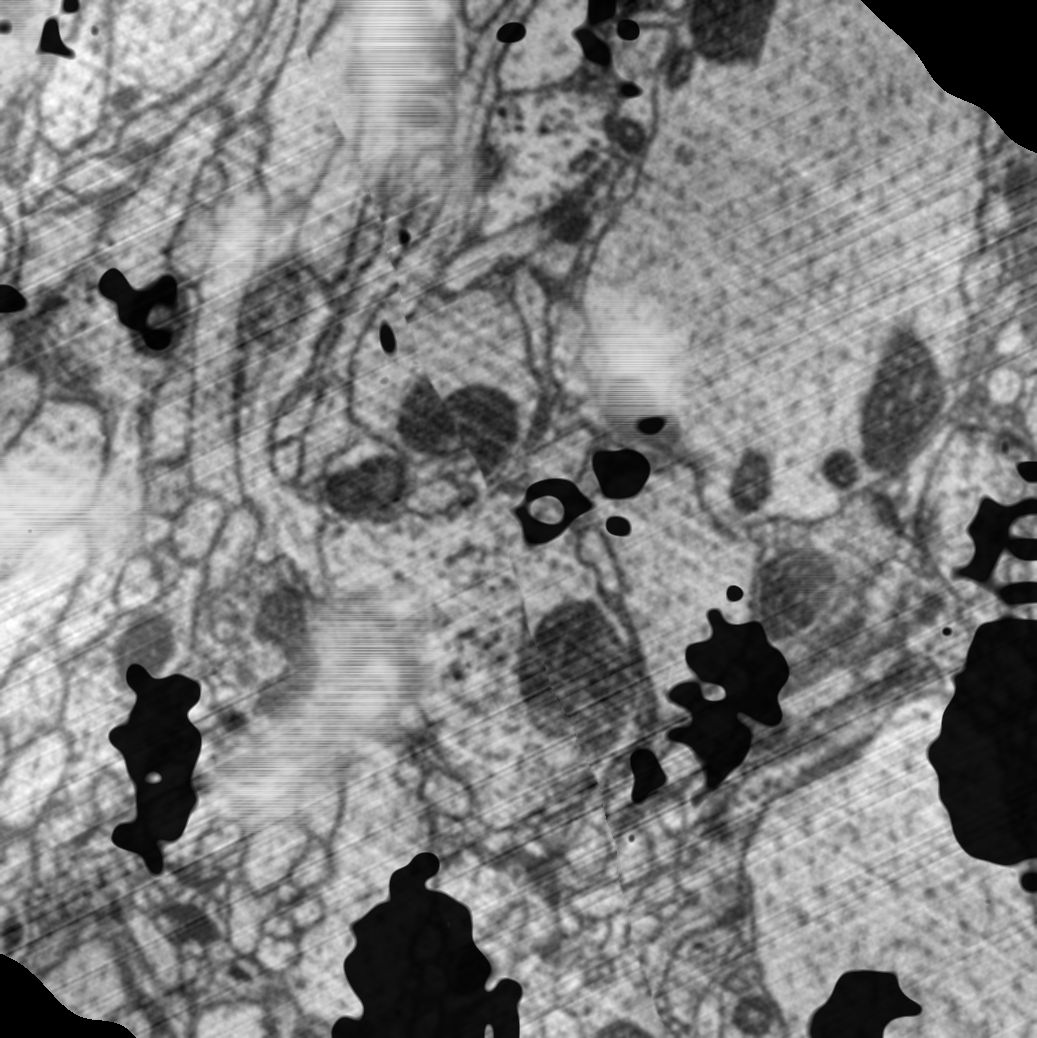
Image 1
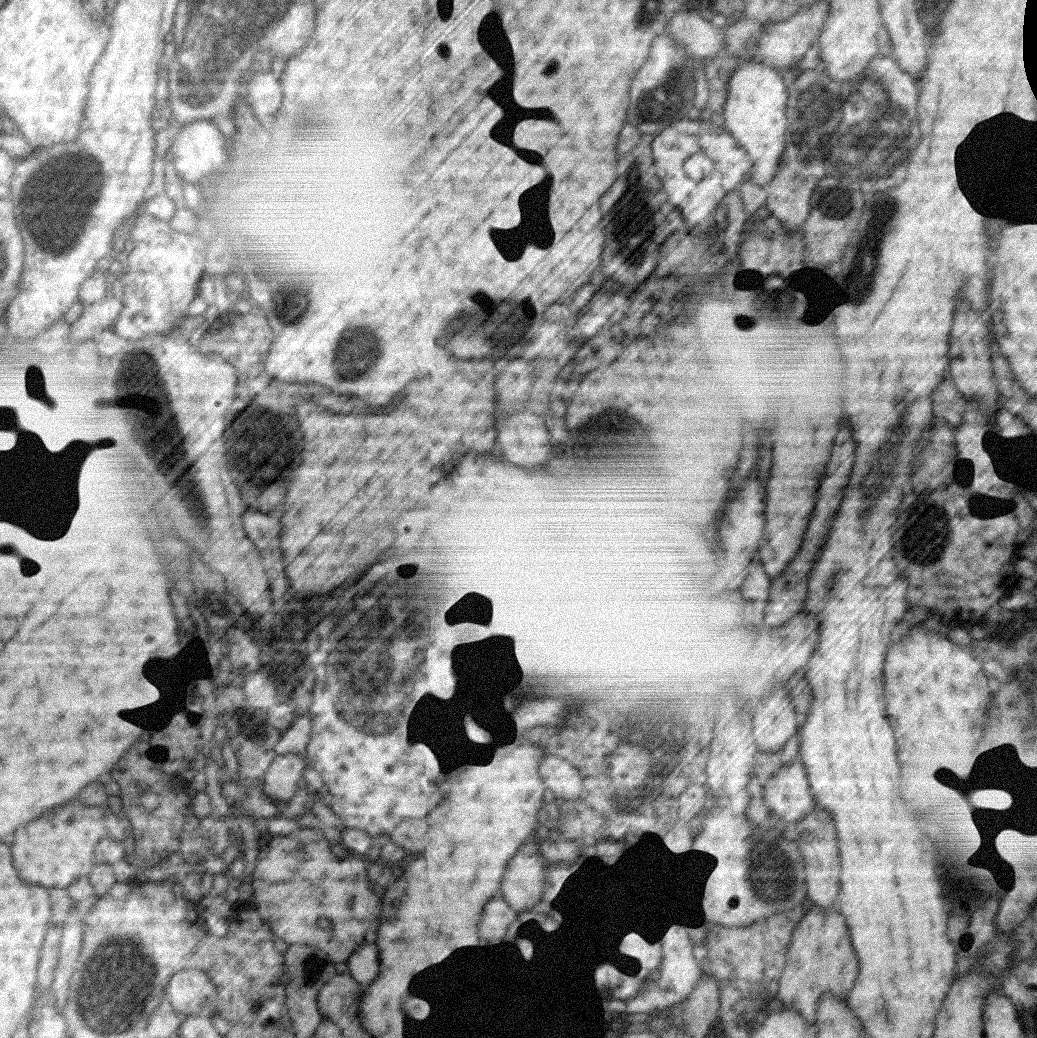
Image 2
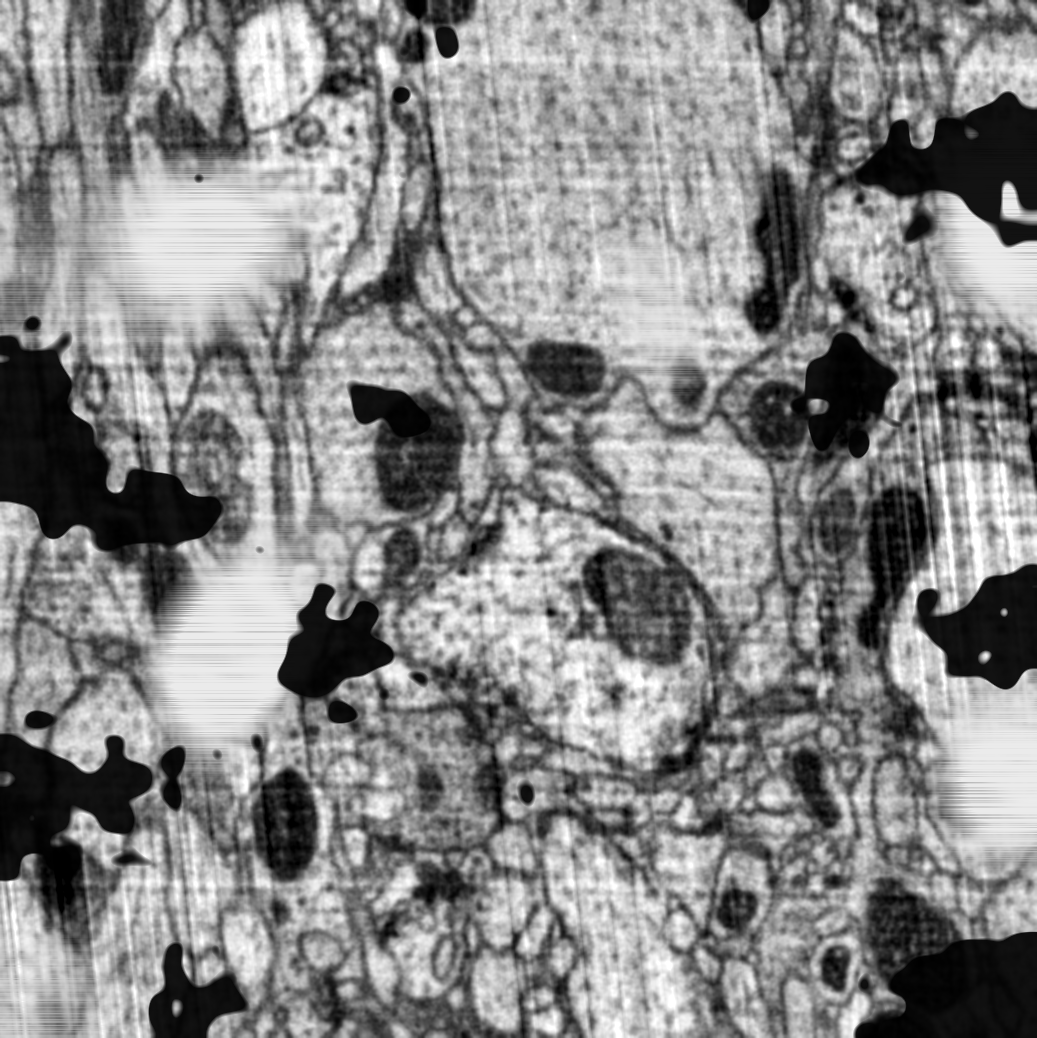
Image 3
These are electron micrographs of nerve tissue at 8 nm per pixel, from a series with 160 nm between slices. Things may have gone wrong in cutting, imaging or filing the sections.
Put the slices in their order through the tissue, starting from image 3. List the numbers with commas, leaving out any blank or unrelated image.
3, 1, 2

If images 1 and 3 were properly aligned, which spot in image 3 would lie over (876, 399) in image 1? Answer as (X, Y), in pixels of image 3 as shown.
(746, 217)

